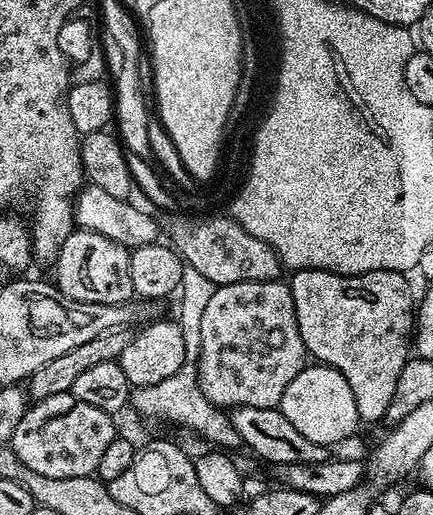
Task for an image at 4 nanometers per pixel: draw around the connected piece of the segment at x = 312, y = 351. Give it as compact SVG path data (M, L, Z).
M314 269L310 275L296 271L291 277L293 303L297 305L298 331L301 332L307 356L319 364L337 369L350 383L361 422L383 422L386 407L390 407L390 398L394 395L394 386L398 384L398 375L402 375L402 367L406 367L414 349L414 297L412 301L412 289L408 286L407 276L394 271L370 271L343 277Z

